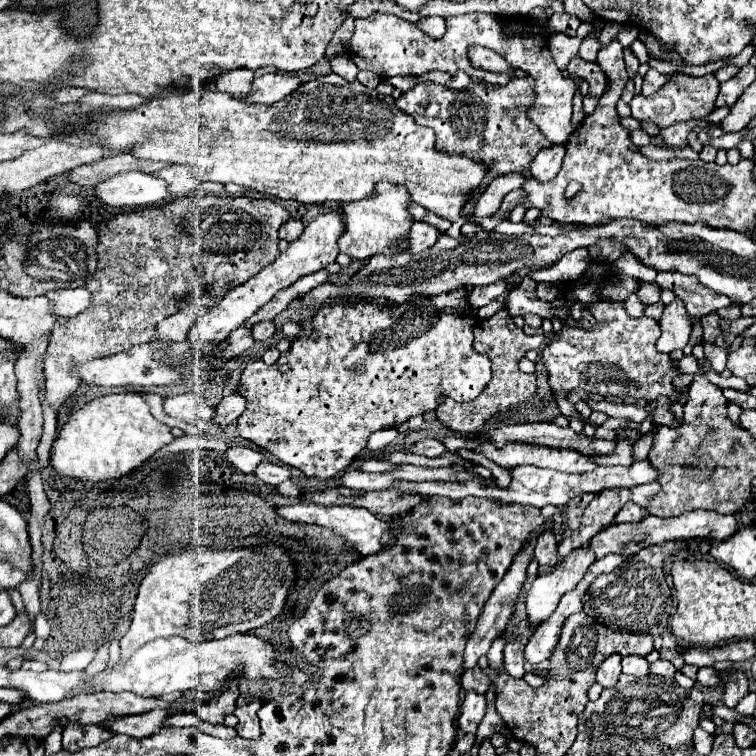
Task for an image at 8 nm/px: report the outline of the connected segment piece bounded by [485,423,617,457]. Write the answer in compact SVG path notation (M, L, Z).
M519 423L519 425L503 425L497 429L485 431L487 437L493 439L497 447L503 447L505 443L521 441L521 443L535 443L535 445L547 445L547 447L563 447L563 449L575 449L583 455L609 455L615 451L617 441L605 441L605 439L589 439L583 433L575 433L571 427L557 427L555 423Z

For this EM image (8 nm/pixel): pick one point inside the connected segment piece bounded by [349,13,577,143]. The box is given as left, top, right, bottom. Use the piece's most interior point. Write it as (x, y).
(387, 45)

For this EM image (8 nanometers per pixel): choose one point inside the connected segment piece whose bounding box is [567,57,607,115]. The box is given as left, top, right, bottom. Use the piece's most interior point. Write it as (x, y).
(591, 72)

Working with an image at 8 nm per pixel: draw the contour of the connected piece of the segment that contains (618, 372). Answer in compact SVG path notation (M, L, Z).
M599 301L591 307L597 319L591 331L579 327L563 327L561 333L543 349L543 363L549 371L549 383L557 397L559 409L567 419L581 419L575 405L567 395L575 389L587 393L597 393L601 397L633 397L653 401L661 395L669 397L669 403L677 403L687 389L677 389L673 379L681 373L677 371L677 361L669 353L659 353L656 349L661 330L659 323L649 317L629 317L621 301Z

